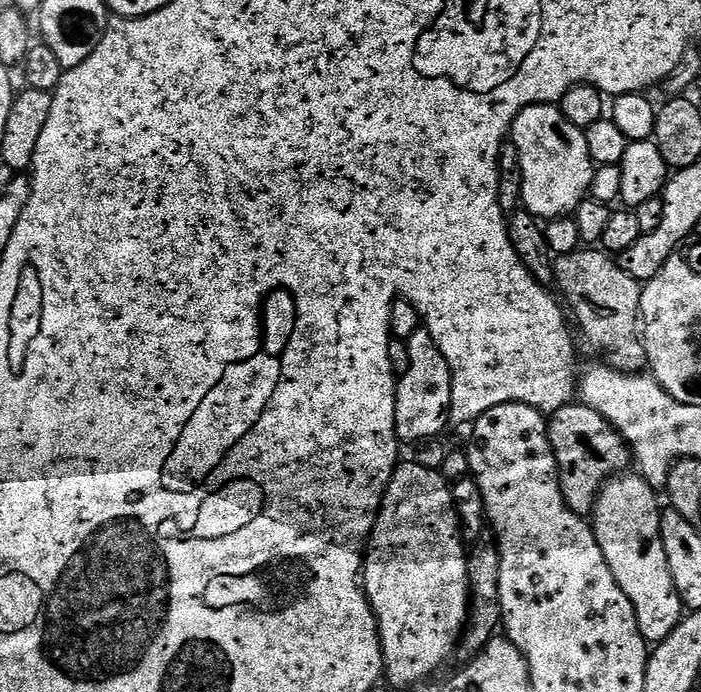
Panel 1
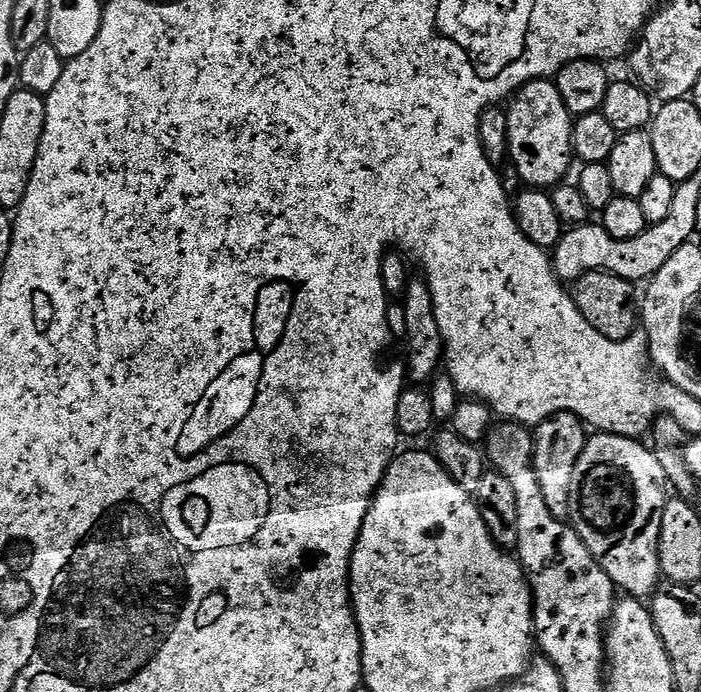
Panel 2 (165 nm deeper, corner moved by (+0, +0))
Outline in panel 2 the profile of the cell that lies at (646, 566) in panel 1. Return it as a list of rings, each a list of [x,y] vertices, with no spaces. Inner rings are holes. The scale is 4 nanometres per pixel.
[[[612,432],[589,435],[570,478],[566,516],[578,538],[582,538],[586,550],[590,550],[593,558],[606,570],[613,585],[625,595],[644,600],[651,597],[661,579],[658,542],[666,481],[653,449],[647,443],[640,443],[644,442],[631,436],[615,436]]]

